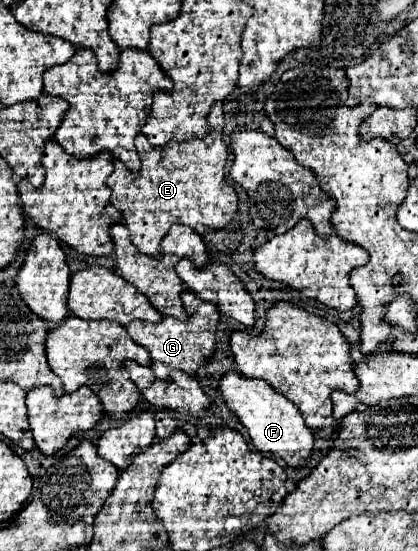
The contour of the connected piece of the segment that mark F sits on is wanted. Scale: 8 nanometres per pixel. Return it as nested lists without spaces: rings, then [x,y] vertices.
[[[230,371],[220,379],[220,391],[226,399],[226,405],[238,415],[242,425],[248,429],[250,439],[258,451],[280,455],[288,463],[288,467],[302,469],[302,461],[308,459],[314,451],[314,435],[306,427],[300,411],[292,401],[276,393],[266,381],[248,379],[236,371]]]

